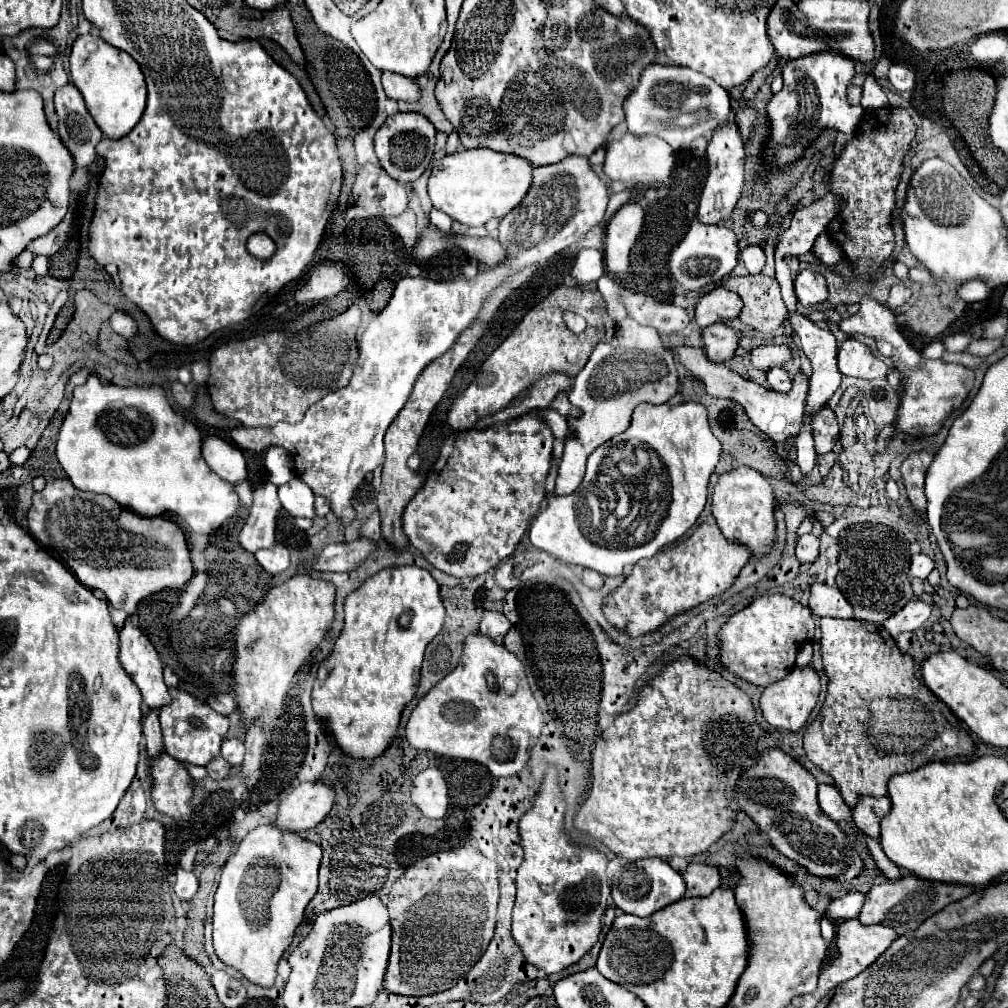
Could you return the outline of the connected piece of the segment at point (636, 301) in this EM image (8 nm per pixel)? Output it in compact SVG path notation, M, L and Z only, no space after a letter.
M625 293L623 303L627 313L641 325L655 327L661 335L679 333L687 327L691 317L685 313L685 309L675 307L671 303L659 303L657 299L641 293Z

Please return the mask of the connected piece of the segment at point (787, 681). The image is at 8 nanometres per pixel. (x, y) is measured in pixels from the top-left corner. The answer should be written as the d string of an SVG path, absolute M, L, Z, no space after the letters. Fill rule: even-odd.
M813 665L795 667L785 679L779 679L779 681L765 687L765 691L761 695L761 701L759 701L763 717L777 729L797 731L809 719L809 715L811 715L811 711L813 711L813 707L819 699L819 691L821 691L821 683L819 683L817 669Z

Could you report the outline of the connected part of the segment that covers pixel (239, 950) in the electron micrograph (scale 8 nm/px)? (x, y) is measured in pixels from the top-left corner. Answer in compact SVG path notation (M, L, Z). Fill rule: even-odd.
M273 823L261 825L255 831L251 831L223 865L219 887L215 893L213 947L219 959L237 969L251 983L271 987L275 983L277 961L291 945L293 933L297 925L303 921L305 907L317 893L319 863L321 863L321 847L303 839L301 835L295 835L291 831L279 831L279 827L275 827Z

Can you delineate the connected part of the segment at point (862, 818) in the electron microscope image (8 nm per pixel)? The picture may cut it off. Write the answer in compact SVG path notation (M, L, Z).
M871 795L859 797L859 803L853 807L853 821L863 833L877 839L879 823L889 811L889 807L891 807L889 797L871 797Z

